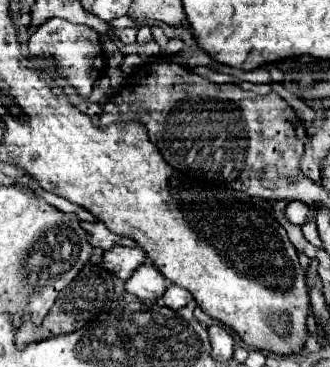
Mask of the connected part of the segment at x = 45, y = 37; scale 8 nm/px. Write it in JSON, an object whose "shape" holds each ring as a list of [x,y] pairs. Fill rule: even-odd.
{"shape":[[[49,19],[41,27],[37,27],[29,39],[29,55],[31,57],[49,57],[55,61],[55,69],[69,81],[71,87],[77,89],[81,97],[89,97],[93,83],[105,71],[105,55],[99,41],[99,35],[87,25],[73,25],[63,19]]]}

